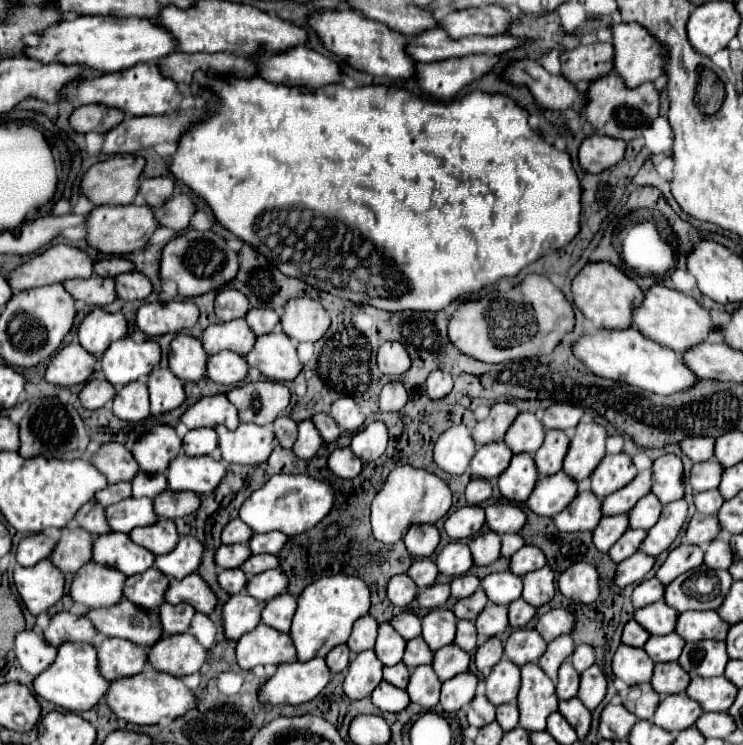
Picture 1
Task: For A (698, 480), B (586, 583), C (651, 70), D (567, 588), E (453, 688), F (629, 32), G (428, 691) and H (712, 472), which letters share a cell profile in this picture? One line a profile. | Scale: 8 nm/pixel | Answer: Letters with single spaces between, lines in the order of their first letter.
A H
B D
C F
E
G

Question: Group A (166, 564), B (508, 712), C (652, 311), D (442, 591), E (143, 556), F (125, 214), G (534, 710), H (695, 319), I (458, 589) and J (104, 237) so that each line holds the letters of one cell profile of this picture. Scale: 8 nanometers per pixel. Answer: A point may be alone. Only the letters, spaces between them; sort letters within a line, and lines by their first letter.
A
B
C H
D
E
F J
G
I

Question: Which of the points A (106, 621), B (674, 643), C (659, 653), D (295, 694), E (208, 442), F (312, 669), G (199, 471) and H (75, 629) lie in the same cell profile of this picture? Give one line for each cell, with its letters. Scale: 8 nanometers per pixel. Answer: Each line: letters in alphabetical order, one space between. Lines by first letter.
A
B C
D F
E
G
H

